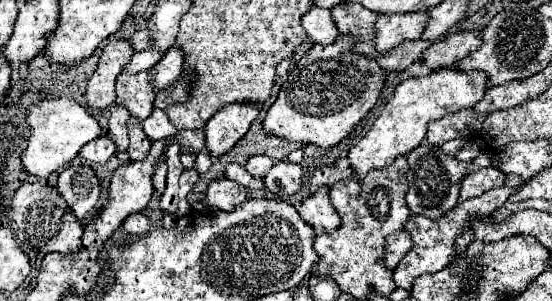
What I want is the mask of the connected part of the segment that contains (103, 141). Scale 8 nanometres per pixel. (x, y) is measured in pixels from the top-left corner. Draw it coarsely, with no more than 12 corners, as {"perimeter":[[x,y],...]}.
{"perimeter":[[108,136],[84,144],[80,158],[106,164],[116,152]]}

